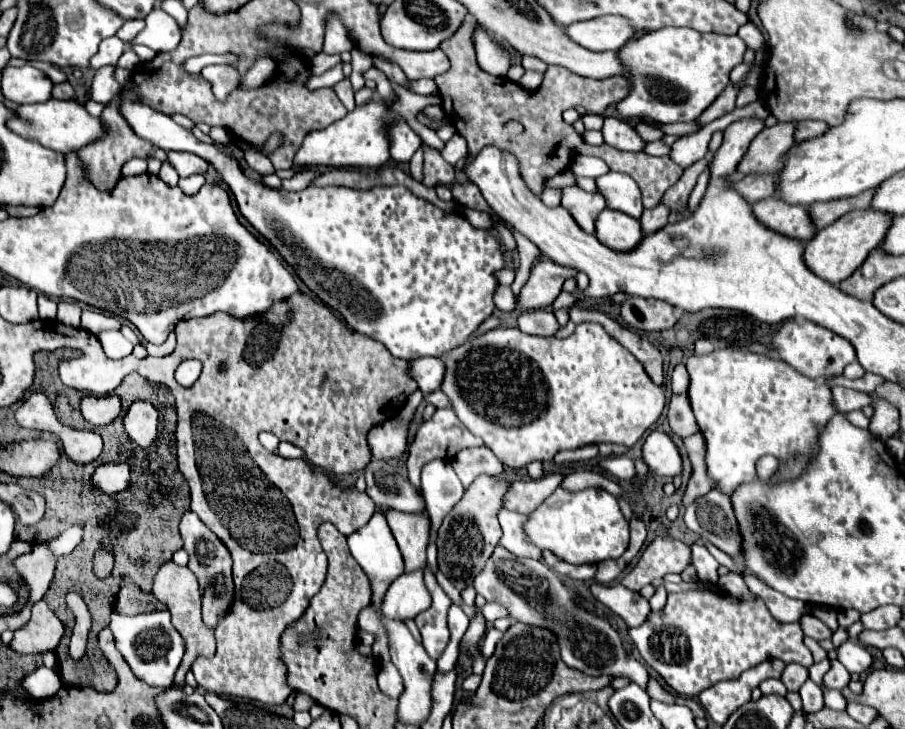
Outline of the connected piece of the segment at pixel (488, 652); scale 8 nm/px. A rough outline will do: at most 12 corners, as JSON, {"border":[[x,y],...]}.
{"border":[[488,630],[483,638],[481,652],[488,659],[495,651],[503,633]]}

